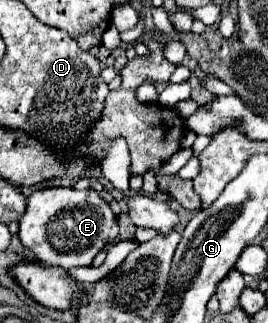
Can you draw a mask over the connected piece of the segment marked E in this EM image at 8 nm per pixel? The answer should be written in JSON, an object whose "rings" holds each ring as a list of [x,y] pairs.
{"rings":[[[47,187],[35,191],[27,201],[27,211],[19,221],[19,239],[45,265],[89,267],[93,257],[119,235],[117,219],[107,201],[95,189],[77,191],[73,187]]]}

